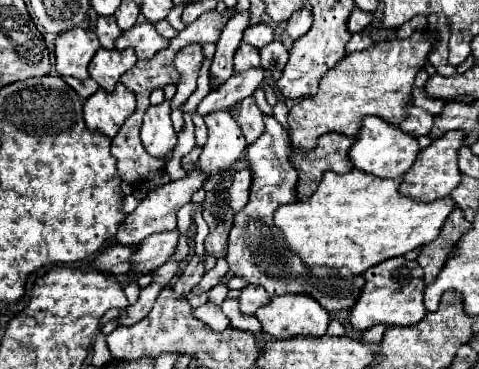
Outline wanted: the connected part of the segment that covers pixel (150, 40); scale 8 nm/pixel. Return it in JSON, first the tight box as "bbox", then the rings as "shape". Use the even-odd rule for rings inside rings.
{"bbox":[116,23,170,59],"shape":[[[138,23],[132,29],[124,31],[118,41],[116,41],[116,49],[128,49],[132,47],[136,51],[138,59],[152,59],[158,51],[166,49],[170,45],[168,39],[164,39],[152,23]]]}

